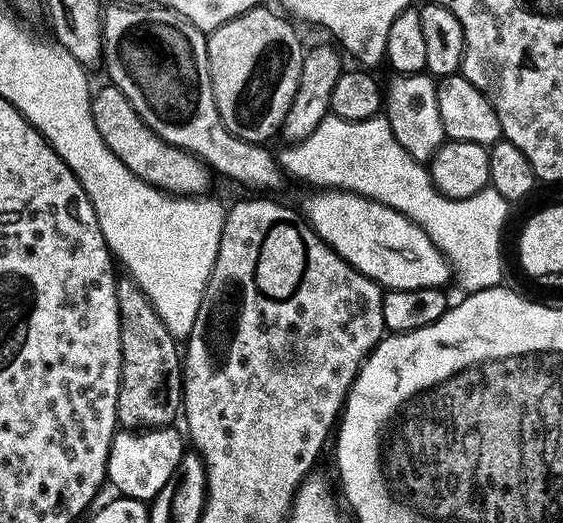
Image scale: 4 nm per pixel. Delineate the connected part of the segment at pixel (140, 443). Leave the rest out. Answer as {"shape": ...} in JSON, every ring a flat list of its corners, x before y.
{"shape":[[174,426,161,427,154,431,120,430,113,441,109,457,107,477,110,486,115,486,118,494,125,498,150,501,173,481,185,454,185,435]]}

